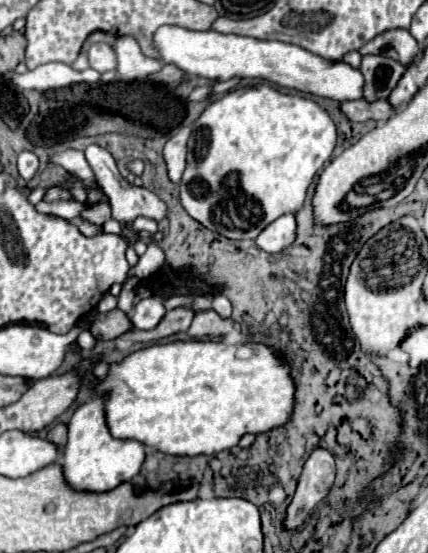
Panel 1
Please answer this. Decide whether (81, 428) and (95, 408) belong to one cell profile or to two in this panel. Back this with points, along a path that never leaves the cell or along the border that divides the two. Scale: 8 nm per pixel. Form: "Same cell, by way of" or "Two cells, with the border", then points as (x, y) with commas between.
Same cell, by way of (92, 418)

